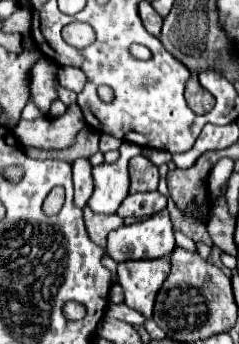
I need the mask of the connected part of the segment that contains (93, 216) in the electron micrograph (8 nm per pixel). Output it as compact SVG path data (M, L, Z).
M84 207L84 223L92 243L106 247L106 237L110 231L122 227L122 217L118 215L98 215L92 209Z

